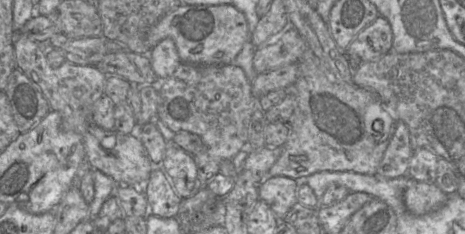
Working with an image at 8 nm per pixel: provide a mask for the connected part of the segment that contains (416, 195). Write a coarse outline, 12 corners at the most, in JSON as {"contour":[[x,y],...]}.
{"contour":[[408,178],[403,199],[421,216],[441,208],[449,195],[435,183]]}

